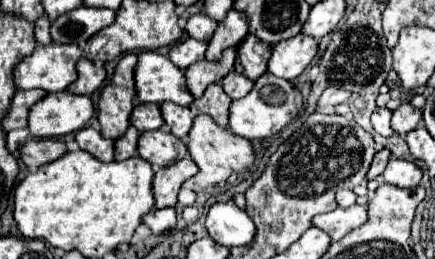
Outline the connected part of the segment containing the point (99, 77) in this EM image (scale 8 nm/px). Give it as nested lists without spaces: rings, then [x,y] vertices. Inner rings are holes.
[[[80,58],[76,62],[76,72],[78,72],[76,82],[68,86],[68,90],[74,94],[90,96],[94,90],[98,90],[106,82],[106,70],[88,58]]]

